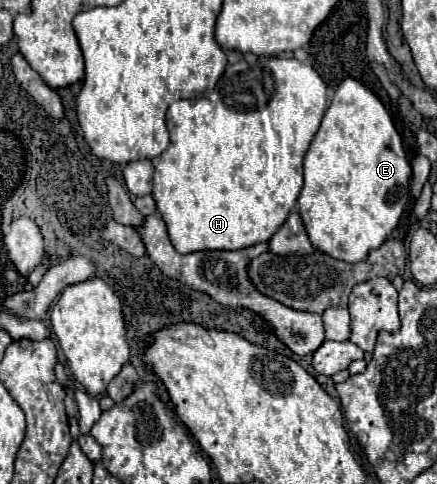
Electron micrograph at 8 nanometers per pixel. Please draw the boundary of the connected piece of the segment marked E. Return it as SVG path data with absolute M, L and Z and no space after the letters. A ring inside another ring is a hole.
M346 78L328 106L320 130L316 132L304 156L304 186L298 198L300 216L314 248L344 262L366 260L398 226L402 212L410 200L411 165L406 160L402 138L372 90L354 78Z

